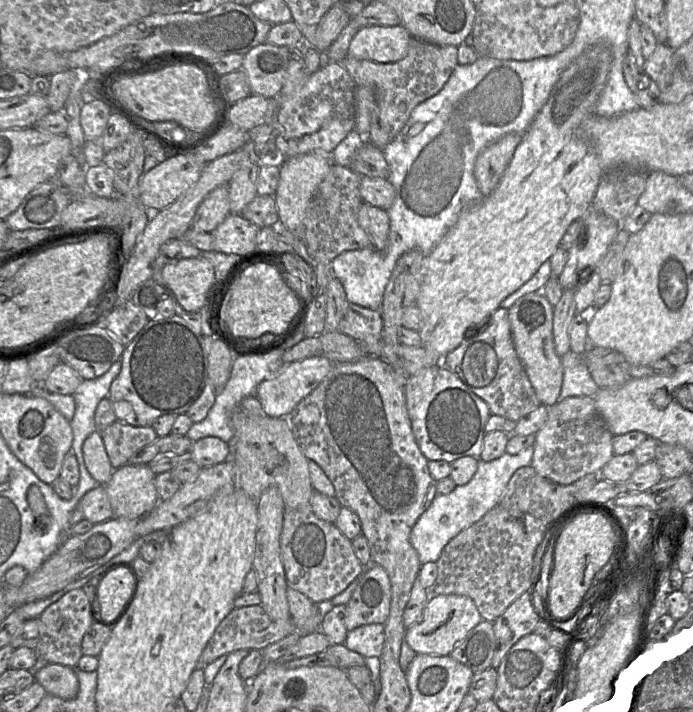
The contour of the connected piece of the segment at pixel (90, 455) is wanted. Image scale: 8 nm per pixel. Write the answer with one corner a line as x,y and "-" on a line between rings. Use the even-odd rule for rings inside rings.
94,431
85,439
82,453
88,472
99,485
105,485
109,481
114,468
110,463
99,431

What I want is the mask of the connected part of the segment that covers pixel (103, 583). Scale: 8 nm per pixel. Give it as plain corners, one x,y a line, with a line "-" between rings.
118,568
106,575
97,585
99,612
104,620
112,620
128,598
133,578
126,568

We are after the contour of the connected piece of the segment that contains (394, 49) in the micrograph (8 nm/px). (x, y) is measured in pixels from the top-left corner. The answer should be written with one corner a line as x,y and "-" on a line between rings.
402,25
359,28
352,38
347,56
378,63
402,60
413,38

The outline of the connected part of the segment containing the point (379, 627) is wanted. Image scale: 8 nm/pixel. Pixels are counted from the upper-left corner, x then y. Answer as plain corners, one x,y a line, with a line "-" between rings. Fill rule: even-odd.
373,623
347,631
343,643
349,650
365,658
380,657
385,640
384,624

